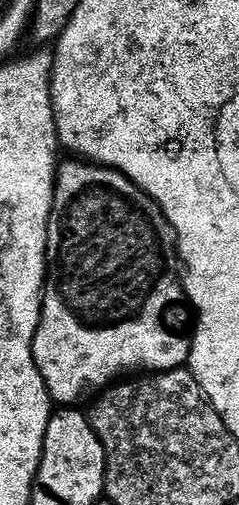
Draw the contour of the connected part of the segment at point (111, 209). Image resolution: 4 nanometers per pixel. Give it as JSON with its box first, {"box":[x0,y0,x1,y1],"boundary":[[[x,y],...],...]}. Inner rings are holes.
{"box":[32,159,194,407],"boundary":[[[83,159],[68,160],[72,161],[66,162],[65,165],[63,162],[56,171],[56,190],[53,191],[52,214],[48,220],[46,252],[48,269],[44,274],[44,301],[40,304],[40,322],[32,344],[38,371],[46,383],[53,402],[60,407],[75,406],[80,403],[76,401],[82,400],[83,397],[91,398],[97,391],[107,389],[117,379],[135,374],[137,371],[147,371],[149,374],[168,373],[172,369],[187,366],[188,356],[192,353],[192,338],[194,336],[194,317],[190,312],[189,302],[186,300],[181,274],[178,272],[174,245],[168,234],[170,226],[165,221],[160,206],[151,197],[147,197],[129,177],[125,177],[117,169],[107,169],[104,165],[93,165]]]}

